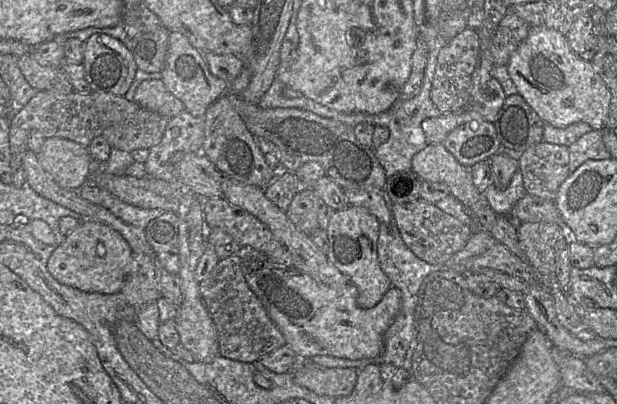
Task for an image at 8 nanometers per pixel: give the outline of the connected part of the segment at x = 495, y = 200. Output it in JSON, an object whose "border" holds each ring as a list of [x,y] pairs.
{"border":[[[518,169],[514,173],[506,189],[499,190],[491,185],[482,194],[497,215],[508,216],[515,204],[527,194],[521,171]]]}

